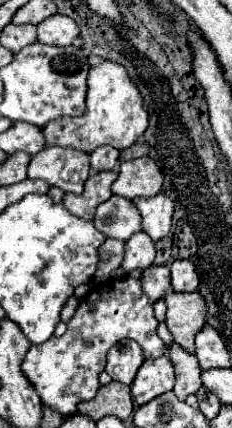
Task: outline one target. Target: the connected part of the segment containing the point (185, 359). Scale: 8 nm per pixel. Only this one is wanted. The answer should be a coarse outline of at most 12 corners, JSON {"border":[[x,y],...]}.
{"border":[[169,346],[177,382],[175,396],[185,400],[203,386],[193,354]]}

